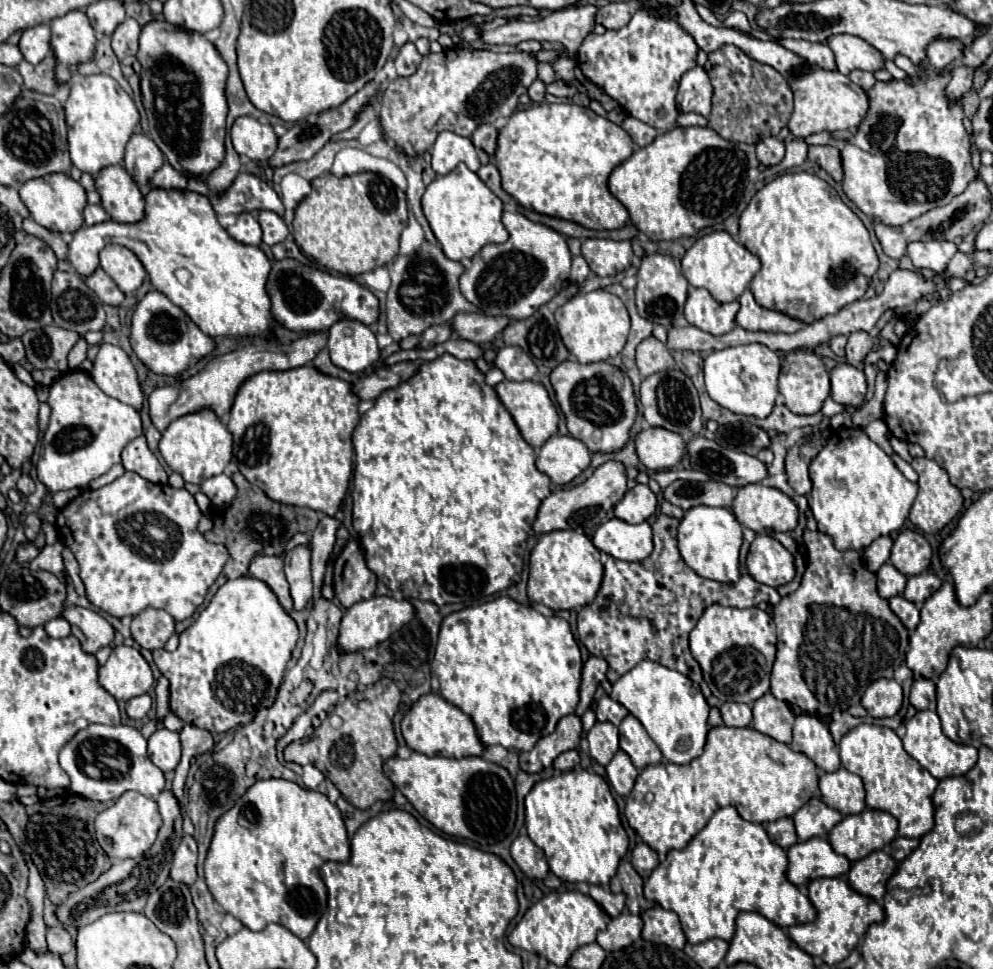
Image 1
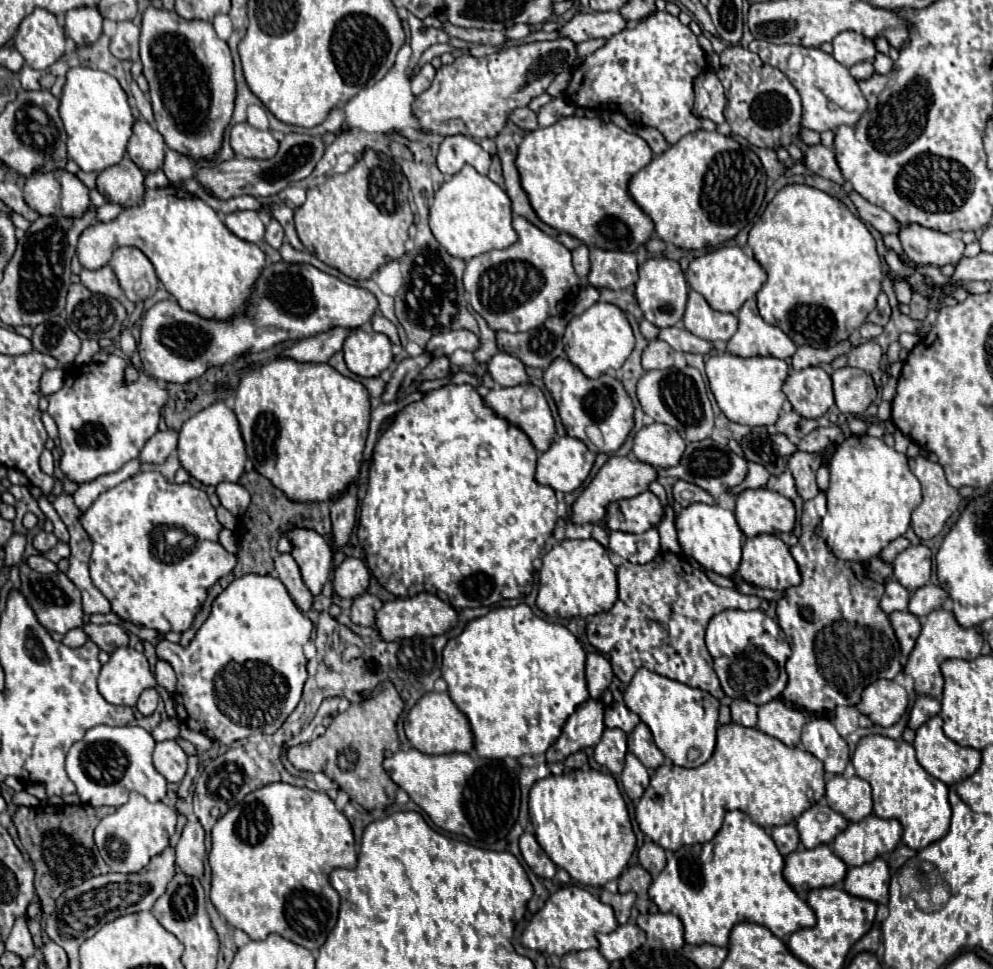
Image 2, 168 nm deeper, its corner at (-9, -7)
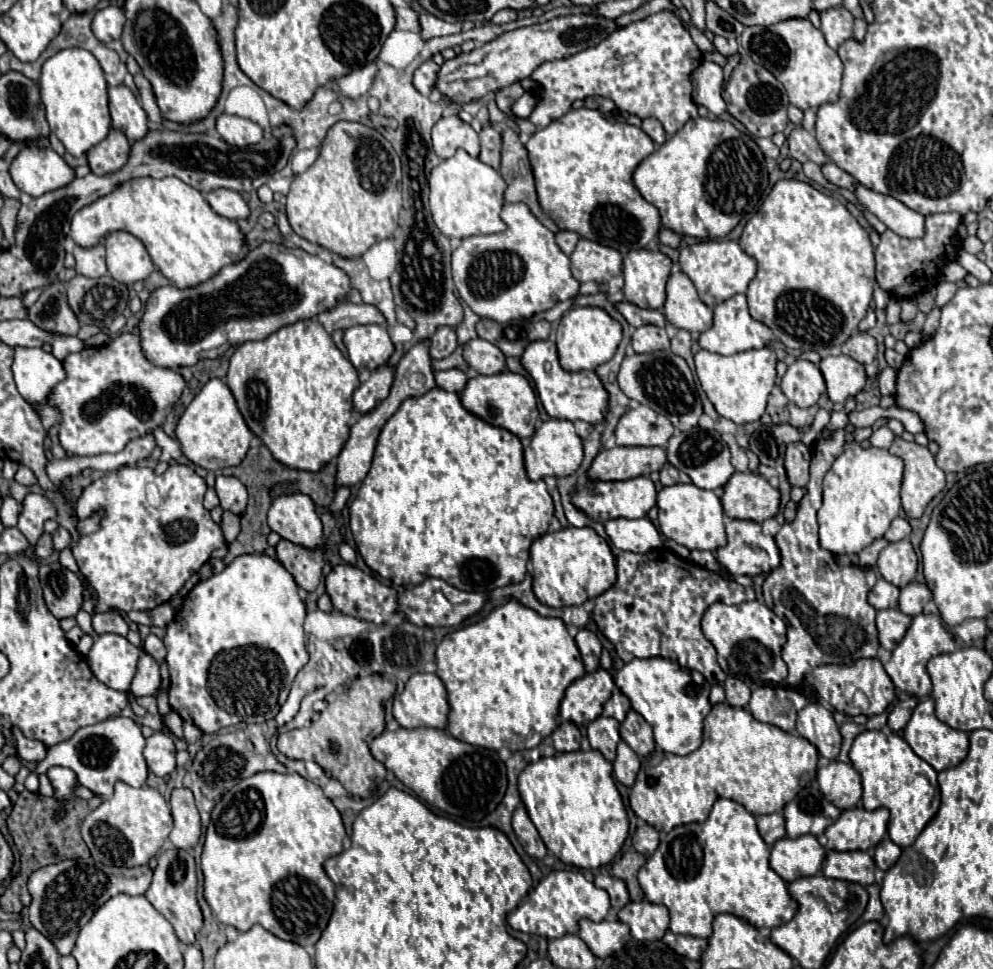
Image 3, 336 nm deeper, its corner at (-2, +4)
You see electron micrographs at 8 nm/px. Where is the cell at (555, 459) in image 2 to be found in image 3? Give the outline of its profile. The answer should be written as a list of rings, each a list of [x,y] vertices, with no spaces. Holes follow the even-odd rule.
[[[547,420],[535,430],[529,446],[525,448],[525,470],[531,480],[541,480],[545,476],[569,476],[583,460],[583,442],[569,420]]]

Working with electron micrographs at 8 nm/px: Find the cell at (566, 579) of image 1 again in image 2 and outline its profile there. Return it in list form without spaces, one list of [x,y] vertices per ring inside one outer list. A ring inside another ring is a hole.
[[[564,539],[542,557],[536,605],[548,617],[570,619],[608,611],[618,601],[616,565],[596,539]]]

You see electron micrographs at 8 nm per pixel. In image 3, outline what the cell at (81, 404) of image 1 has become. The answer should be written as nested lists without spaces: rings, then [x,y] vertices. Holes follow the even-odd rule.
[[[121,334],[109,344],[69,354],[63,368],[67,376],[49,392],[47,402],[61,412],[59,442],[73,456],[121,452],[131,438],[161,426],[185,388],[179,372],[153,366],[143,356],[139,338],[133,334]]]

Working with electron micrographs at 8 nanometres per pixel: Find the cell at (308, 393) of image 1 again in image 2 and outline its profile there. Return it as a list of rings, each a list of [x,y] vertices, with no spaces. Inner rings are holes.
[[[276,357],[248,371],[236,387],[234,413],[240,421],[248,459],[256,471],[262,471],[290,499],[334,499],[360,473],[364,445],[370,425],[370,401],[366,387],[350,377],[340,375],[328,363],[300,363],[290,357]],[[336,423],[344,423],[346,433],[336,435]]]

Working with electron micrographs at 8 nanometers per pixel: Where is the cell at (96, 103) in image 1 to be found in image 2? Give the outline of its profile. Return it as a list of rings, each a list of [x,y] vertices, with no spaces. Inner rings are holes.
[[[90,67],[68,69],[58,113],[64,121],[64,129],[68,135],[68,157],[74,159],[82,171],[100,173],[106,167],[112,167],[122,161],[134,123],[134,115],[126,99],[128,97],[124,89],[112,75]]]

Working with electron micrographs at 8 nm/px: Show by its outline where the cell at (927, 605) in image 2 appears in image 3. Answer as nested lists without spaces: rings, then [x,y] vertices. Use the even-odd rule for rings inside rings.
[[[911,582],[907,586],[901,588],[901,596],[899,596],[899,610],[907,616],[915,616],[923,610],[923,606],[933,600],[931,588],[927,584],[919,584],[919,582]]]

